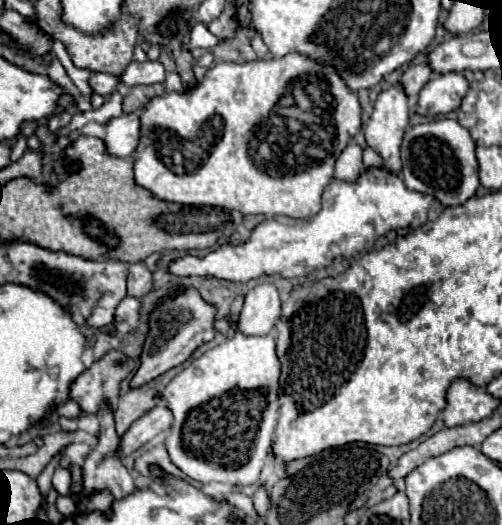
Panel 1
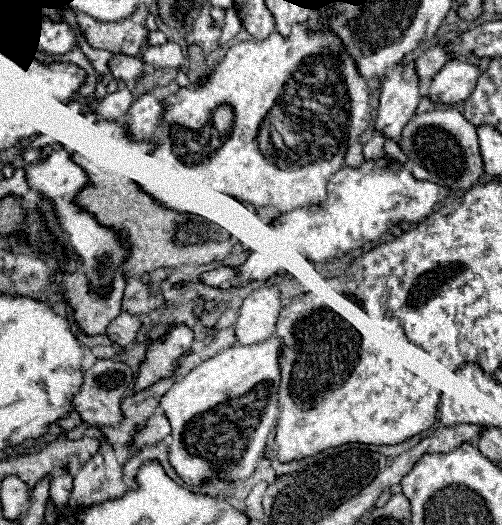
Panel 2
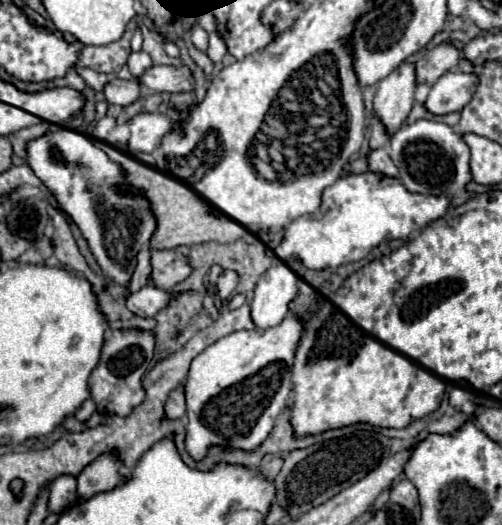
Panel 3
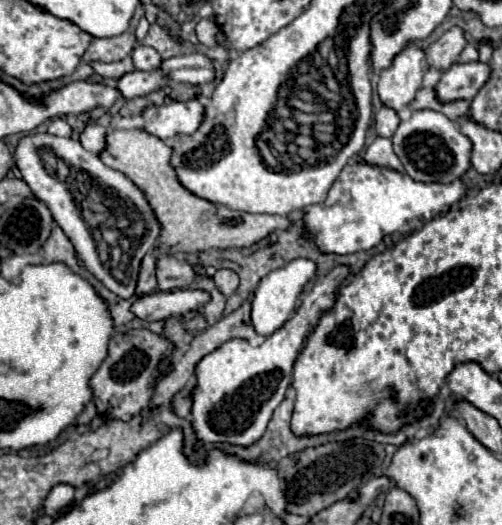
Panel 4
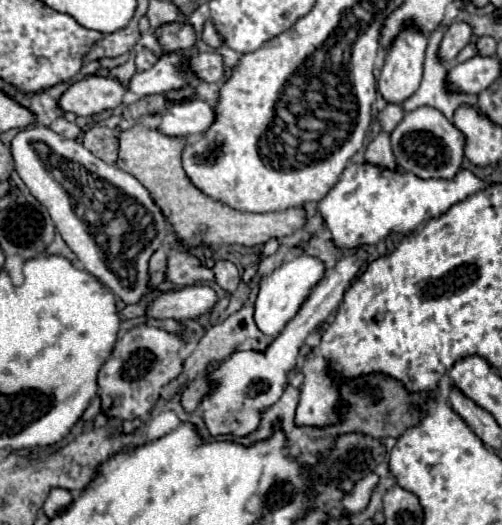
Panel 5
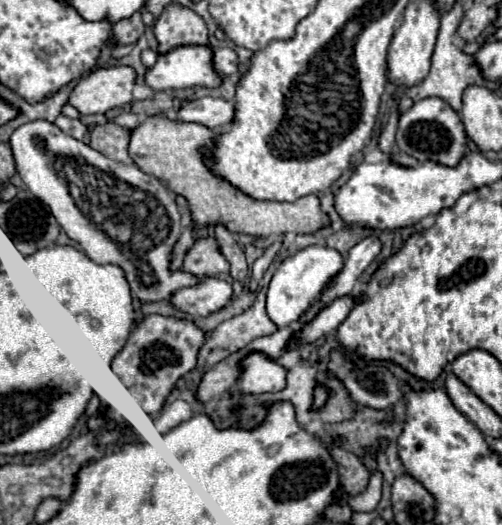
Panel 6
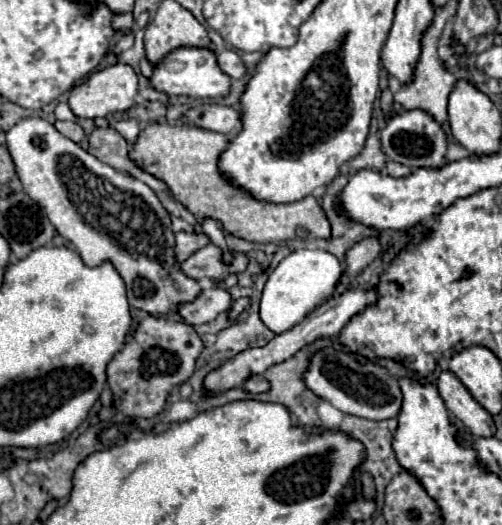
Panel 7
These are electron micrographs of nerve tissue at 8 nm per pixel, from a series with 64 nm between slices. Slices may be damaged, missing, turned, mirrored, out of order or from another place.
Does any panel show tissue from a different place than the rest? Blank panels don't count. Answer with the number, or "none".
none

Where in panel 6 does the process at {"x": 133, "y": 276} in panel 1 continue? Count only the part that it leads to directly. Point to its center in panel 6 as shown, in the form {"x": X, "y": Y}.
{"x": 205, "y": 260}

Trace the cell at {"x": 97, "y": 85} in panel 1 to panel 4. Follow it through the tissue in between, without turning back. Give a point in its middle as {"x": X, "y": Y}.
{"x": 134, "y": 84}

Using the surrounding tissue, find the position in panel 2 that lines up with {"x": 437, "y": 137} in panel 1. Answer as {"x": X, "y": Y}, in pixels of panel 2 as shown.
{"x": 442, "y": 129}

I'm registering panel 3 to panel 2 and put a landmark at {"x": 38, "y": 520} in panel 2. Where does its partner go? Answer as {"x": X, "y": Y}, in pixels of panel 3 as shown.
{"x": 40, "y": 515}

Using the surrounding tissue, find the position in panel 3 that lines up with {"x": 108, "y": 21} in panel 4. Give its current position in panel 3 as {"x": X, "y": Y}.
{"x": 105, "y": 26}

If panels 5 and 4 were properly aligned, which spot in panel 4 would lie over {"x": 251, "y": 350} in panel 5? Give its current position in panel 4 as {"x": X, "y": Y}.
{"x": 251, "y": 350}

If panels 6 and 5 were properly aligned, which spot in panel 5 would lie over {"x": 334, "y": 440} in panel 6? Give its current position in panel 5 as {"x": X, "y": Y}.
{"x": 325, "y": 447}

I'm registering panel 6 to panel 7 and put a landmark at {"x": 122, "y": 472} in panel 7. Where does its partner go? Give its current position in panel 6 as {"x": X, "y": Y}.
{"x": 117, "y": 476}

